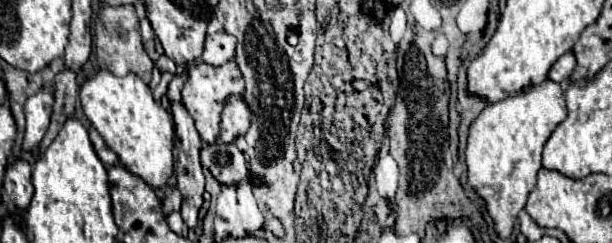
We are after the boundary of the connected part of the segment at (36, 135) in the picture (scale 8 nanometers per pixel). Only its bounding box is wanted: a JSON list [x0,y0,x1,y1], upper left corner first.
[22,87,52,151]

